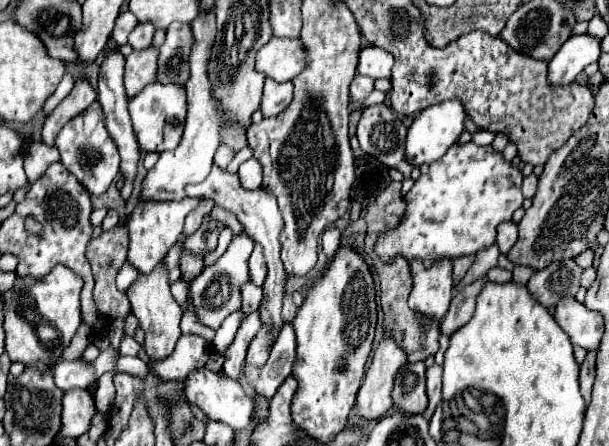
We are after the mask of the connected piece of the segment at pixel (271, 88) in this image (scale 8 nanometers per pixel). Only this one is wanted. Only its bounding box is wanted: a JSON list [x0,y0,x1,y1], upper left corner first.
[261,79,293,117]

